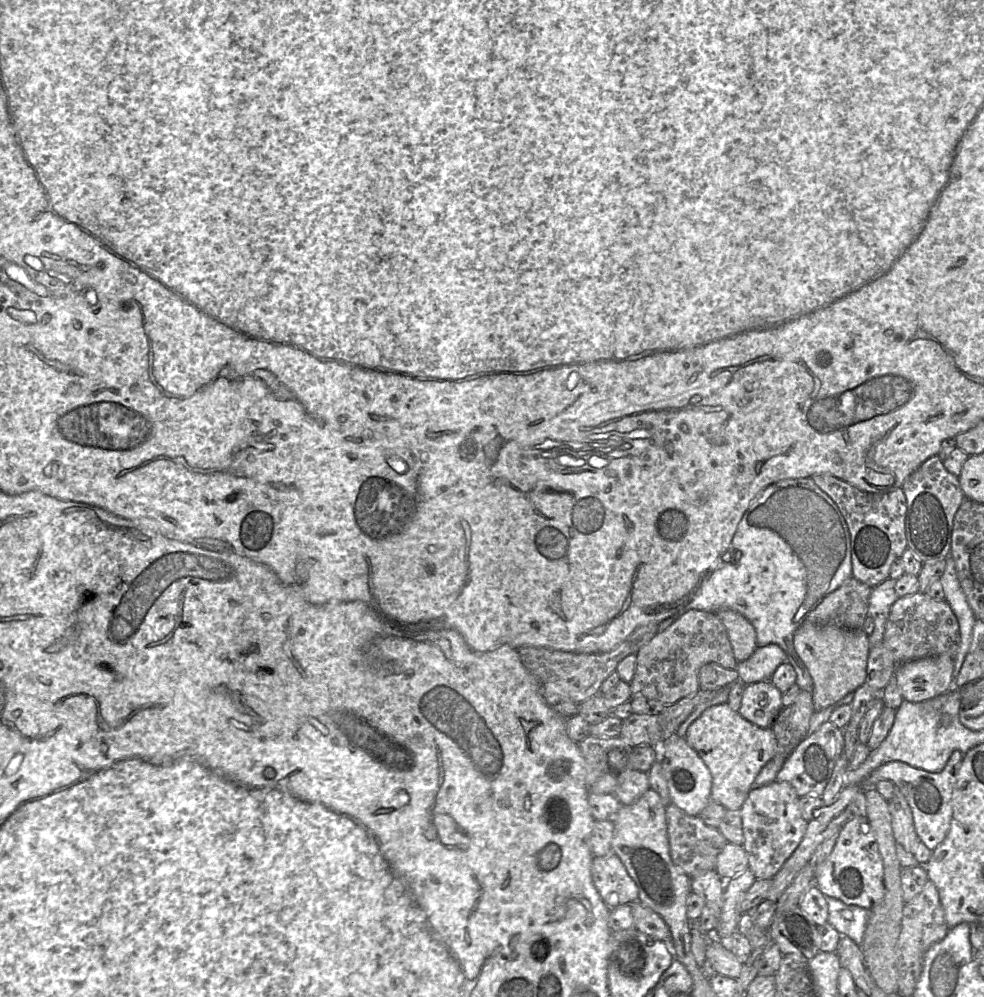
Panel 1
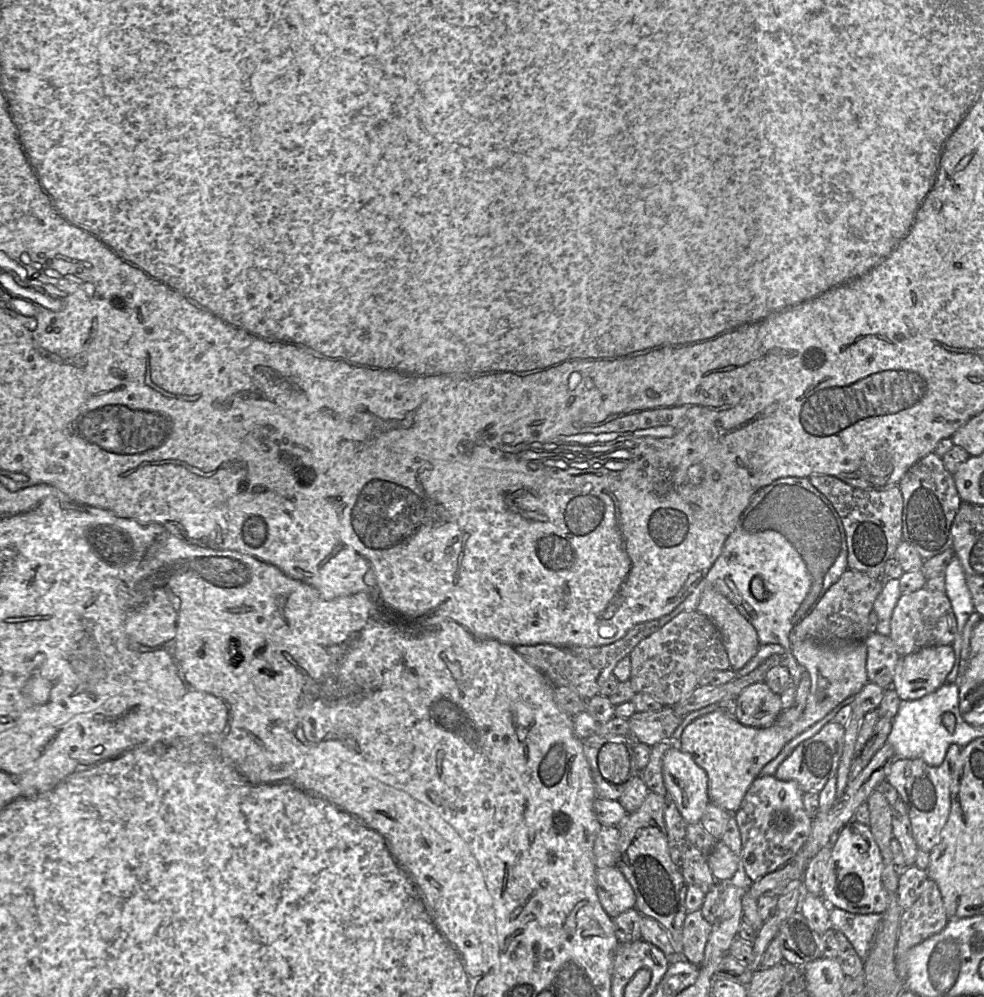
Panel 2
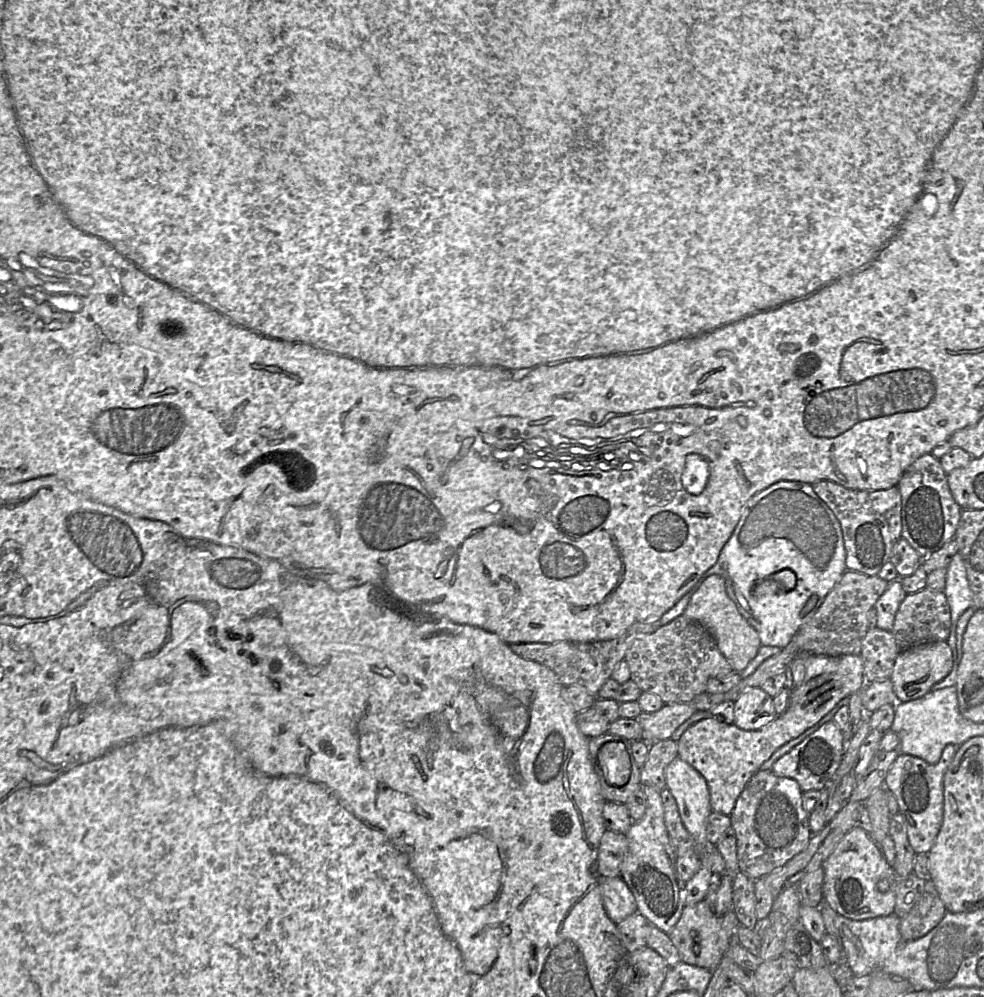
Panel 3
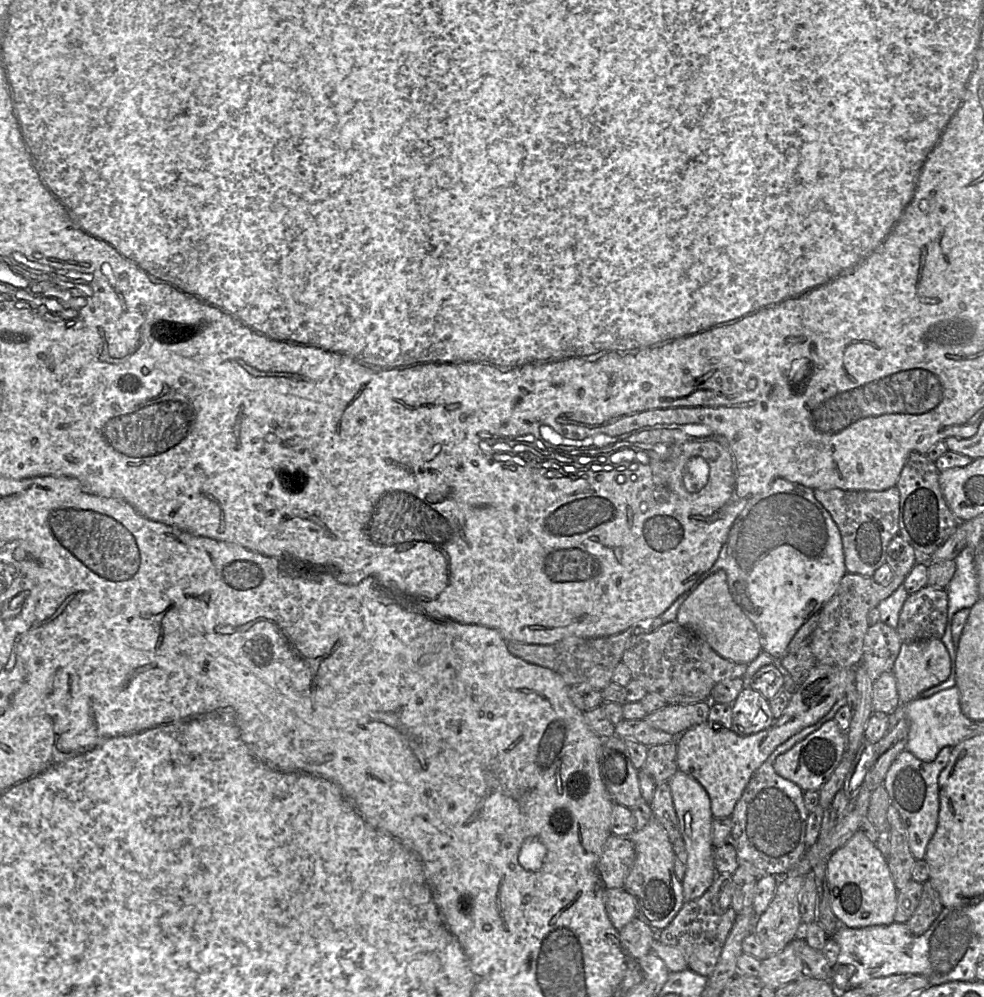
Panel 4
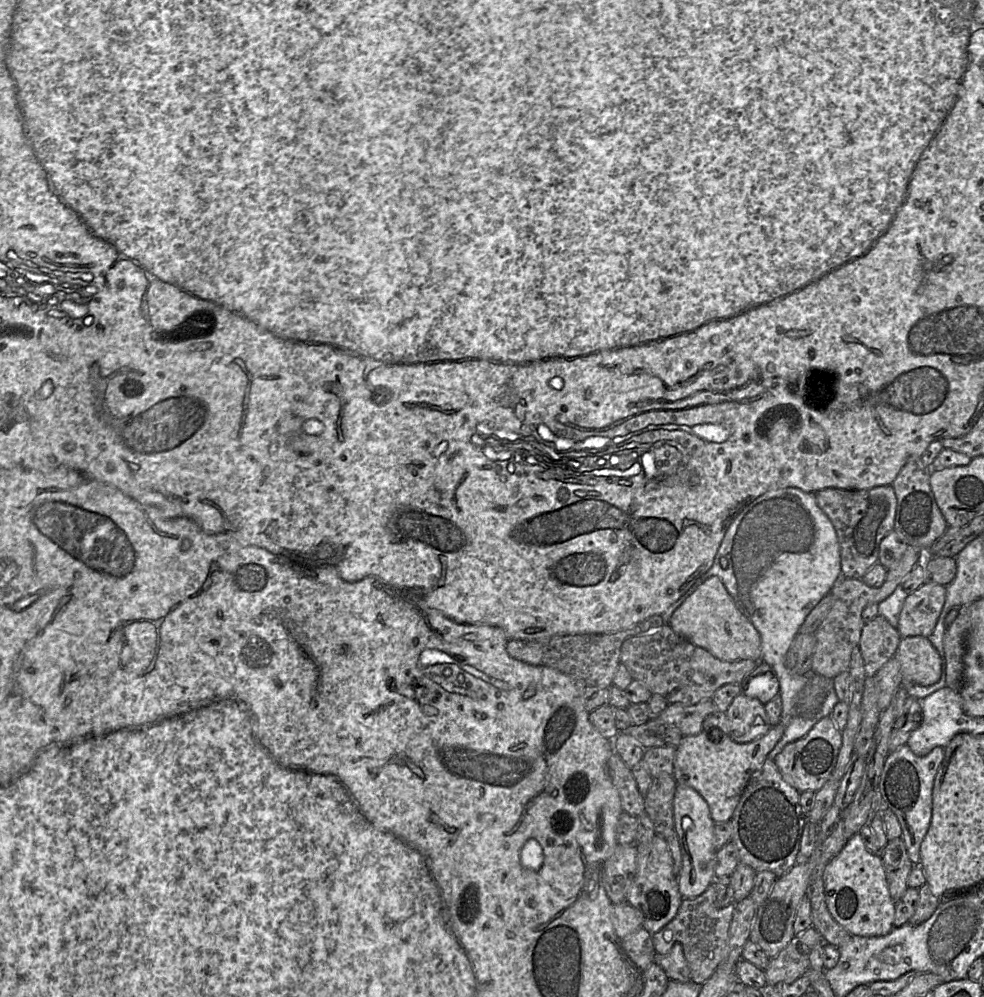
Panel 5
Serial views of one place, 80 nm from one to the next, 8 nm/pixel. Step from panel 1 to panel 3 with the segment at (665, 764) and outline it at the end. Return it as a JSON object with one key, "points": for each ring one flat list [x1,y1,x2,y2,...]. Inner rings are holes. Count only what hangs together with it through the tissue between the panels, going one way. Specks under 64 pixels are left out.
{"points":[[679,757,668,764,665,776,666,787,676,800,682,822,695,840,695,852,702,854,704,848,708,848,706,826,708,816,712,811,707,782,701,773]]}

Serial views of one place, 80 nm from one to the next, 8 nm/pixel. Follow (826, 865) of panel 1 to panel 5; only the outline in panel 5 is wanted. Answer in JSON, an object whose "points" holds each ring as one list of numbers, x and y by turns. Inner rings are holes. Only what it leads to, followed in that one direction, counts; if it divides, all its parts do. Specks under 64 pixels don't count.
{"points":[[860,833,854,834,824,871,825,898,832,917,849,933,884,936,894,928,896,902,892,899,880,855,870,853]]}

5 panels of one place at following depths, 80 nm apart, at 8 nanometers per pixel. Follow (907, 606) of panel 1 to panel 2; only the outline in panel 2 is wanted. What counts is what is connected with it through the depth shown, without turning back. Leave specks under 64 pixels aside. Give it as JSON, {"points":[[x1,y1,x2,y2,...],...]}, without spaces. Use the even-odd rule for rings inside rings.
{"points":[[925,587,900,596,890,623,889,637,900,656,912,654,924,647,952,645,957,632,957,621,944,593,931,592]]}

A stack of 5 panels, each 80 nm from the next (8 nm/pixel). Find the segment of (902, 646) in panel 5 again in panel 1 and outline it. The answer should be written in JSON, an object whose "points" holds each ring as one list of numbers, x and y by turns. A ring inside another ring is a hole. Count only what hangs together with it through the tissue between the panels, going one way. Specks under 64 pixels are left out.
{"points":[[943,654,898,665,895,678,904,700,918,703,954,687,954,658]]}

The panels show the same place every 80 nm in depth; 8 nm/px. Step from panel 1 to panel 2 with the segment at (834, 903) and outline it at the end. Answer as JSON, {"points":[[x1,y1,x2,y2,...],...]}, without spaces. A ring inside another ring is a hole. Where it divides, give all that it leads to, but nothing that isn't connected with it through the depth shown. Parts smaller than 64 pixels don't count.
{"points":[[829,906,829,916,832,928,844,933,857,954,865,960,883,917,882,913,857,914]]}

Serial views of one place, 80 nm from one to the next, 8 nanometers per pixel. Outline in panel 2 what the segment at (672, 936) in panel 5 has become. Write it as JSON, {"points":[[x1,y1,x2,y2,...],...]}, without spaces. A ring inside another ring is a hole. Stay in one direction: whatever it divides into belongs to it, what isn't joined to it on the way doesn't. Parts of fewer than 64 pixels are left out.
{"points":[[701,910,689,912,683,926,683,956,681,957,695,965,700,965,711,932,712,924,704,918]]}

